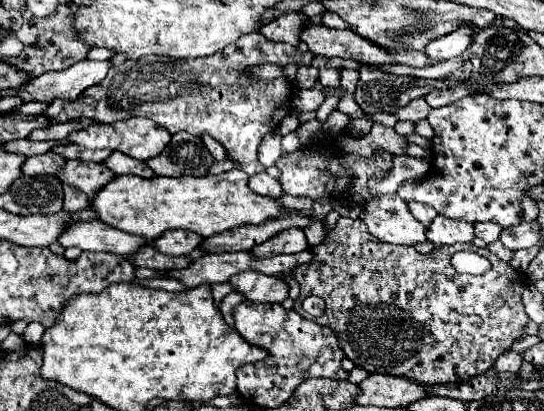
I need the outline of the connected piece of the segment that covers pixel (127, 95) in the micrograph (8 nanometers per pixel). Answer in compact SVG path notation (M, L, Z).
M253 32L209 58L167 60L161 56L145 56L139 60L127 60L121 66L113 66L107 78L87 88L79 100L51 102L43 116L51 124L83 116L103 124L145 116L167 128L171 134L187 130L193 136L201 136L207 132L225 146L229 158L239 162L243 172L253 176L265 170L257 160L257 148L263 136L275 132L279 122L293 112L295 88L285 76L279 80L255 80L255 76L249 76L247 72L259 64L279 64L281 68L289 64L311 66L311 60L311 52L301 54L295 46L271 42L263 38L261 32Z

